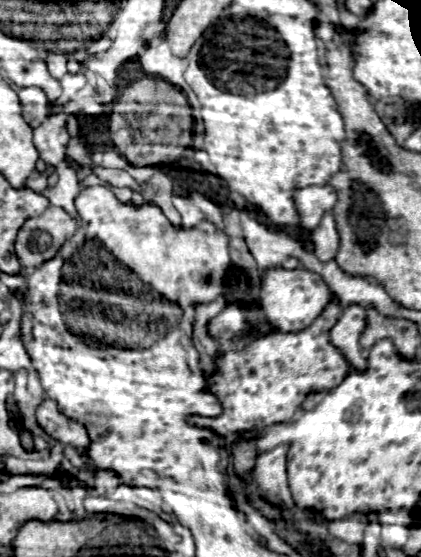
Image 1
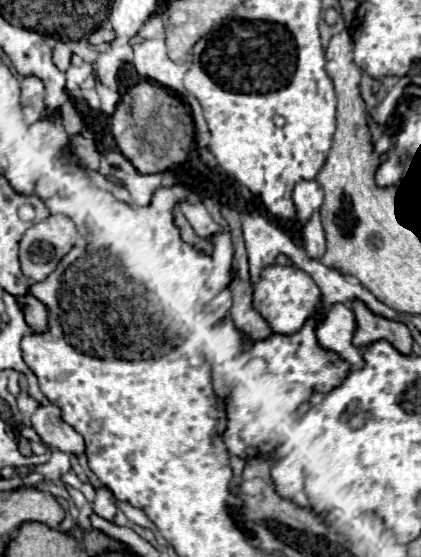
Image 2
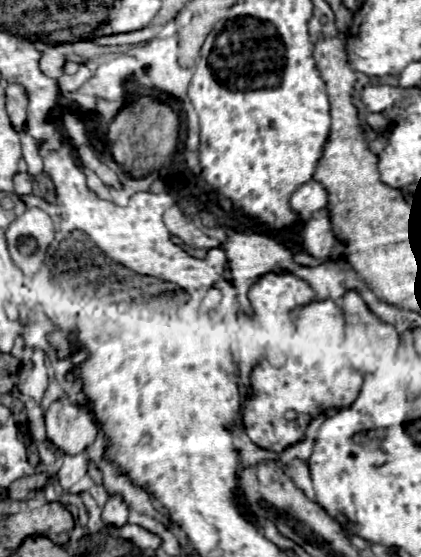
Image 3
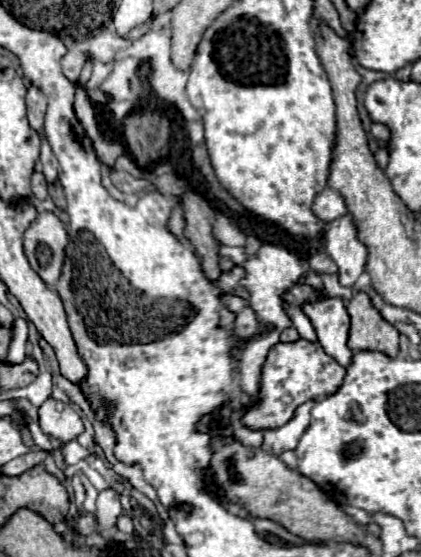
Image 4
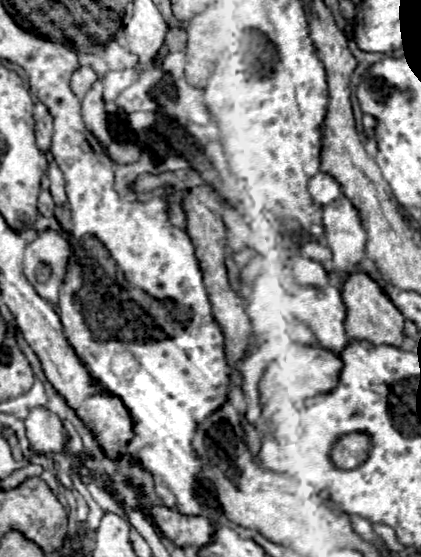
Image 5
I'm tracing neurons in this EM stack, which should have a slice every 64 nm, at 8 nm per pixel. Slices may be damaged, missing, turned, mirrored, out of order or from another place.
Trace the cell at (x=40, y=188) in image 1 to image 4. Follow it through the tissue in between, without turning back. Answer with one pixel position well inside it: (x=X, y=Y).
(x=39, y=185)

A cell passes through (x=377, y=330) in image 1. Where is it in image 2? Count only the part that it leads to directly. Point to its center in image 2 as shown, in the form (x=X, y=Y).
(x=372, y=328)

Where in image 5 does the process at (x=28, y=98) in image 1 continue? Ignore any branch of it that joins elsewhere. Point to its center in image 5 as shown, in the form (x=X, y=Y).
(x=44, y=120)

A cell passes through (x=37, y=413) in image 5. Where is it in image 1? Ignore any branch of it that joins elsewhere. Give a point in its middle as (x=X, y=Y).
(x=69, y=432)

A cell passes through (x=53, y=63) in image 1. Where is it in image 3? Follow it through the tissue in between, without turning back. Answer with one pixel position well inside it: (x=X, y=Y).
(x=51, y=65)

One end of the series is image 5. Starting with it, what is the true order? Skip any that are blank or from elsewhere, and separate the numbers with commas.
5, 4, 3, 2, 1

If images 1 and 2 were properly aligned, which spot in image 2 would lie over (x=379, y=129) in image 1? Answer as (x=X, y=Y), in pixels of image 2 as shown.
(x=365, y=122)

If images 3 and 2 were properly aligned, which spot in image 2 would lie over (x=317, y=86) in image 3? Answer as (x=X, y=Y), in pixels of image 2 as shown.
(x=324, y=84)

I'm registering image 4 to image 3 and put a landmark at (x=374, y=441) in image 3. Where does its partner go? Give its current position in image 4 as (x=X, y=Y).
(x=360, y=421)

